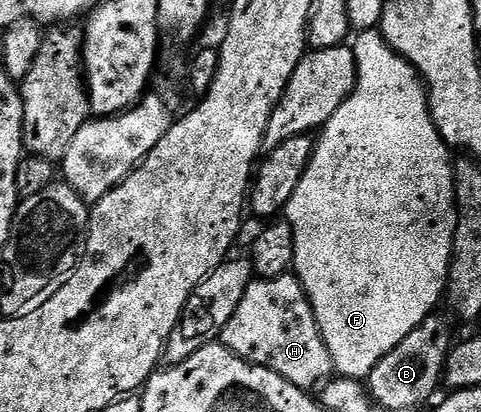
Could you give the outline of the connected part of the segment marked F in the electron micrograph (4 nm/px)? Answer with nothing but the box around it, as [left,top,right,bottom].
[284,29,456,381]

